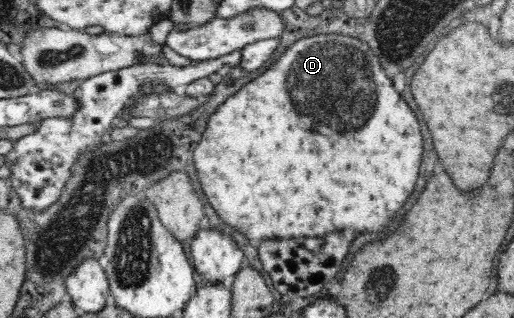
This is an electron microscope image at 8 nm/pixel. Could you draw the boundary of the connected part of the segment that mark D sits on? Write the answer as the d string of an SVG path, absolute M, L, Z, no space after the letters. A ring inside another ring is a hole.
M332 32L332 34L322 33L314 36L306 36L306 38L300 38L300 40L296 40L294 44L290 44L290 46L288 46L288 50L285 50L283 54L280 55L275 64L271 65L263 74L246 83L234 95L228 97L217 108L217 111L210 115L202 138L194 150L194 164L196 166L196 172L198 172L198 180L200 181L200 186L208 199L208 203L212 205L212 208L222 219L222 222L244 234L252 245L260 244L262 241L272 241L273 239L292 239L301 237L324 239L329 233L332 233L332 230L334 230L334 233L342 232L342 230L352 230L352 232L356 232L356 234L366 234L366 232L384 232L384 230L392 224L394 216L398 214L396 210L400 210L400 208L406 204L406 200L410 198L410 194L412 194L412 190L414 190L414 186L416 186L416 180L418 180L418 168L420 168L420 160L422 160L422 146L424 146L424 144L422 144L420 126L418 126L418 120L416 120L414 112L406 106L406 102L404 102L404 100L400 100L402 96L394 90L392 80L386 76L386 72L382 70L382 66L380 66L380 64L378 64L378 60L376 60L376 56L372 54L372 50L370 50L364 42L360 42L360 40L360 38L344 36L338 32Z

